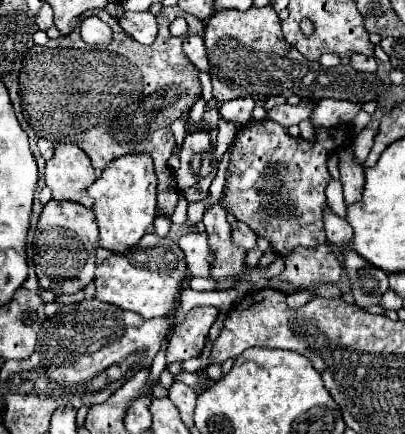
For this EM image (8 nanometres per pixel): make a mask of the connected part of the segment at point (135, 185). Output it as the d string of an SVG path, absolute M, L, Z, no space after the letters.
M129 154L111 160L87 194L95 200L93 212L99 224L99 244L111 252L125 252L147 234L157 216L157 178L149 154Z

